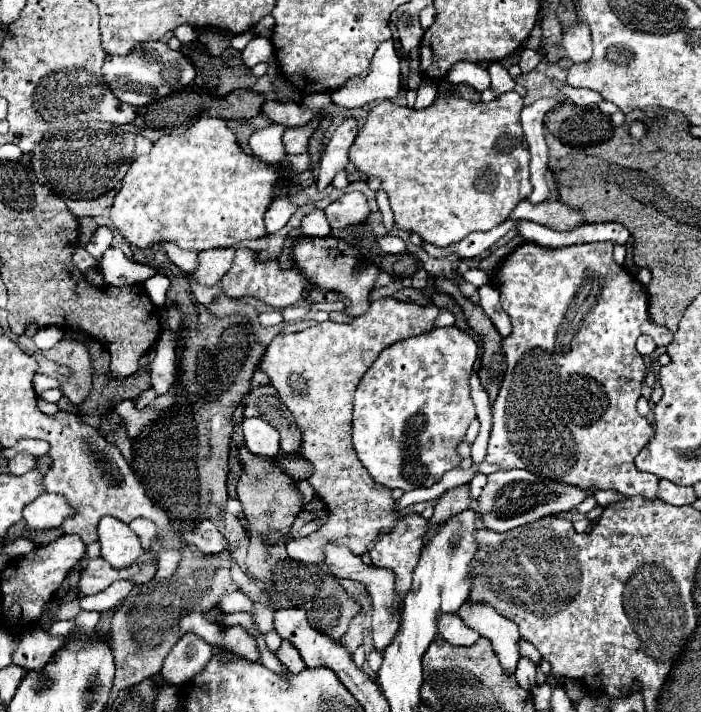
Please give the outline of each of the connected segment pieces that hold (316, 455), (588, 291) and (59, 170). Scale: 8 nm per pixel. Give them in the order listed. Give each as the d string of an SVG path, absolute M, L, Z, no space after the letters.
M379 298L371 302L365 316L359 316L353 322L335 324L327 320L303 332L277 334L267 346L259 368L269 376L271 386L275 386L303 432L301 454L315 470L309 482L315 488L315 496L327 504L331 514L315 534L287 542L289 558L307 564L321 564L323 548L329 542L349 546L355 556L361 556L373 548L379 534L385 534L395 526L397 512L393 510L395 500L391 498L391 490L375 484L353 452L353 394L359 380L383 348L431 332L437 316L439 308L435 304L419 306L395 298Z
M611 242L573 244L563 248L521 244L495 270L493 282L497 282L501 292L501 306L511 318L513 334L503 340L507 372L493 404L493 428L487 456L479 466L473 464L467 470L449 470L431 488L405 492L397 500L397 510L401 512L415 502L437 500L443 492L471 482L477 474L489 476L491 472L511 468L523 468L563 484L581 488L597 486L599 490L615 490L625 496L639 494L653 500L659 478L639 472L633 466L633 458L653 436L647 418L639 416L635 410L645 378L645 364L635 350L635 340L641 334L649 334L657 346L667 346L673 334L663 324L649 320L647 288L633 276L627 276L625 268L613 260Z
M77 122L67 124L57 132L47 132L45 140L41 140L31 154L31 166L39 184L49 192L71 200L93 200L113 190L125 176L125 164L149 150L149 138L117 128L115 124Z

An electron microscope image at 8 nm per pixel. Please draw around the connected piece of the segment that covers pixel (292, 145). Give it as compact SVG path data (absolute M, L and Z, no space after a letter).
M323 116L315 118L313 122L309 122L307 126L295 126L295 128L287 128L283 134L283 144L287 154L305 154L309 152L309 140L313 136L313 132L317 130L319 122Z

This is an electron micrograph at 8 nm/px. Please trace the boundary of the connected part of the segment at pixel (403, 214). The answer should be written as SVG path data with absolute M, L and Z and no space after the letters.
M507 92L489 104L473 104L453 94L437 98L425 110L383 100L371 108L361 134L355 138L351 162L357 170L377 176L383 182L399 230L417 234L421 240L445 248L471 232L487 232L505 222L515 206L529 196L529 150L519 122L521 108L523 98L517 92Z

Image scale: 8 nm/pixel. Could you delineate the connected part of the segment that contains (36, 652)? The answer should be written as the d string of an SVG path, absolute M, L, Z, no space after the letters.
M41 628L27 630L19 640L19 648L13 654L13 662L25 670L41 670L51 660L51 656L61 646L65 646L65 642L67 638L47 636L47 632Z

